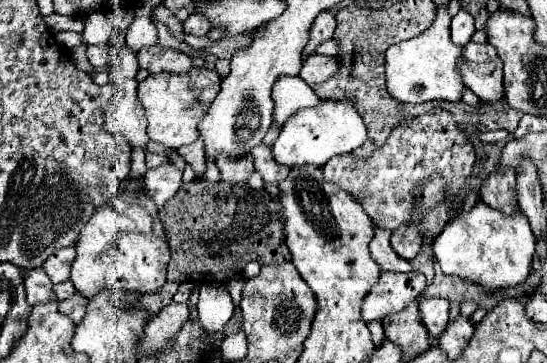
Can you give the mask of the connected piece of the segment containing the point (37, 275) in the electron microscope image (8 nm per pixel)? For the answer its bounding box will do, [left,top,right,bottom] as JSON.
[24,268,54,304]

